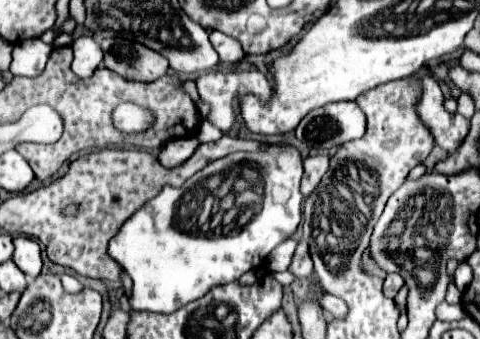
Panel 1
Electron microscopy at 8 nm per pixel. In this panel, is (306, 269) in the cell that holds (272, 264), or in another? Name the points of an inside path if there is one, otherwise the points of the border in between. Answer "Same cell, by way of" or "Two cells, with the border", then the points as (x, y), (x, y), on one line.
Two cells, with the border (289, 269), (298, 242)

